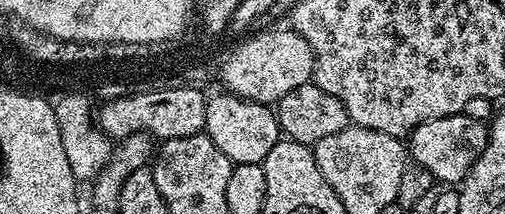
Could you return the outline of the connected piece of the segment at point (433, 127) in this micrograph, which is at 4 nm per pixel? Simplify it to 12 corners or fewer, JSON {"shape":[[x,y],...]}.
{"shape":[[464,114],[418,125],[412,162],[457,185],[488,143],[489,128]]}

